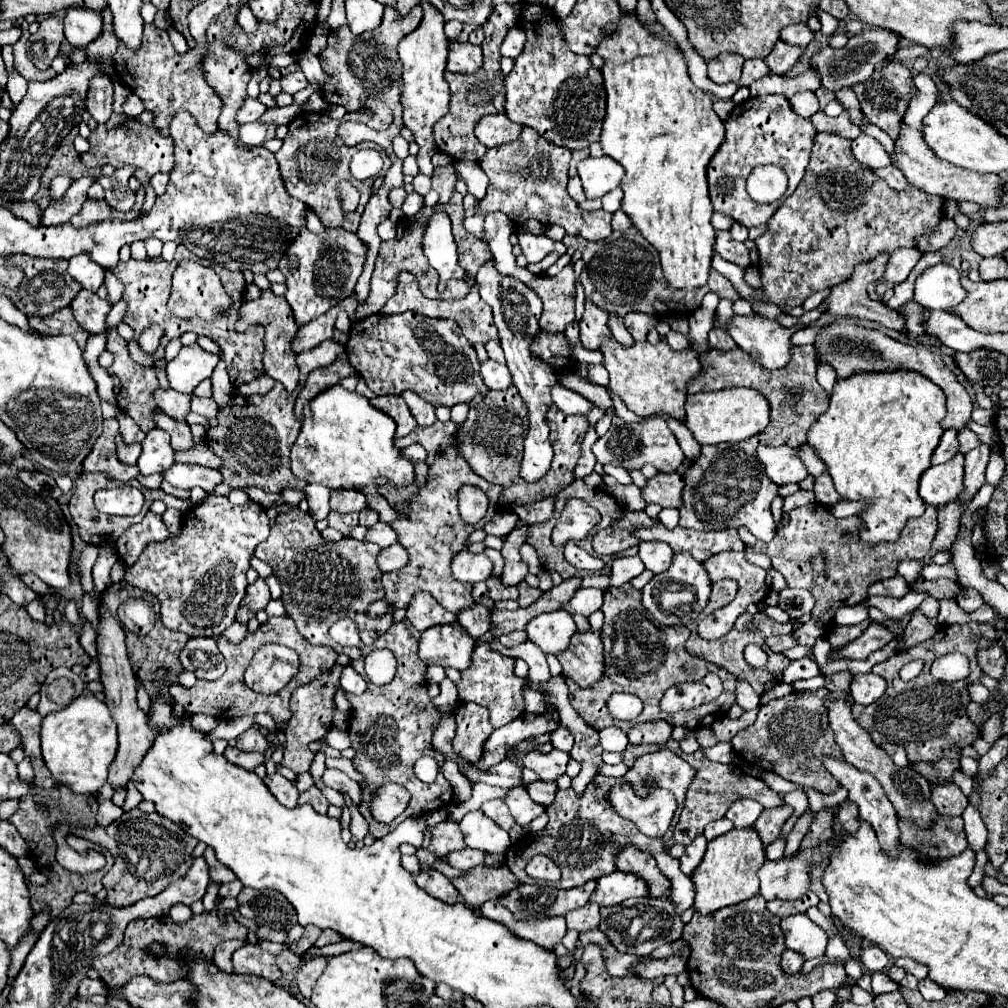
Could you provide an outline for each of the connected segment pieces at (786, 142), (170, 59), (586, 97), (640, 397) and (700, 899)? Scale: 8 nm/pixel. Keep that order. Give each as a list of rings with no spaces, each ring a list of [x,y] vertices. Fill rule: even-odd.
[[[760,95],[736,105],[730,117],[724,121],[724,127],[726,127],[726,141],[722,143],[722,147],[708,165],[708,185],[714,211],[732,217],[734,221],[738,221],[748,229],[768,223],[768,219],[794,193],[800,179],[804,177],[816,129],[810,119],[804,119],[798,113],[794,113],[790,101],[782,95]],[[762,163],[780,165],[788,175],[786,193],[778,201],[768,205],[752,201],[750,195],[746,193],[746,177],[754,167]]]
[[[144,25],[142,47],[138,51],[132,51],[124,45],[118,45],[114,63],[116,63],[116,73],[124,81],[124,85],[130,87],[130,91],[142,99],[146,109],[154,111],[156,127],[166,129],[172,123],[176,111],[188,111],[206,133],[214,133],[216,119],[220,117],[222,111],[222,99],[216,93],[216,89],[208,85],[204,77],[202,61],[206,57],[206,51],[208,43],[198,45],[186,55],[178,55],[166,31],[158,29],[156,25]]]
[[[524,3],[524,11],[518,19],[518,25],[526,29],[526,45],[520,57],[516,57],[514,69],[504,77],[506,87],[506,115],[518,123],[528,125],[534,131],[538,131],[544,139],[568,147],[568,149],[588,149],[590,143],[598,141],[604,121],[604,109],[606,109],[606,93],[604,93],[604,81],[600,69],[592,67],[586,55],[576,55],[570,49],[566,49],[562,41],[562,33],[558,27],[558,19],[552,13],[552,9],[544,5],[532,5]]]
[[[604,339],[600,351],[604,353],[604,367],[610,373],[608,389],[618,393],[630,411],[642,419],[654,413],[664,413],[684,423],[684,401],[688,397],[686,385],[704,369],[696,349],[686,347],[674,351],[666,341],[660,341],[658,345],[636,341],[632,347],[622,347],[614,339]]]
[[[754,827],[748,829],[732,829],[726,835],[716,837],[708,843],[706,855],[698,869],[692,875],[692,881],[696,885],[696,911],[698,913],[712,913],[728,905],[736,905],[740,901],[746,901],[748,897],[758,895],[760,883],[756,877],[756,871],[766,861],[766,847],[760,841],[760,835],[756,835]]]

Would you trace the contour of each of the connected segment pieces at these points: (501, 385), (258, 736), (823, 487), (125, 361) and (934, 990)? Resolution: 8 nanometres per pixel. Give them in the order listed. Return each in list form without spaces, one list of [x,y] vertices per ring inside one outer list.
[[[486,361],[482,363],[480,367],[480,373],[484,377],[484,383],[490,387],[490,389],[498,389],[498,391],[504,391],[512,385],[512,375],[508,373],[508,367],[506,365],[500,365],[496,361]]]
[[[250,727],[238,737],[238,749],[242,751],[266,751],[266,737],[260,733],[258,727]]]
[[[820,475],[820,477],[816,477],[814,495],[816,495],[816,501],[822,503],[822,505],[834,505],[834,503],[844,501],[844,497],[840,497],[840,493],[836,493],[830,475]]]
[[[110,329],[108,331],[108,335],[106,335],[106,349],[114,355],[114,363],[108,367],[108,373],[110,373],[112,381],[114,381],[114,393],[118,395],[118,405],[120,405],[120,409],[124,413],[128,413],[136,421],[136,425],[144,433],[148,433],[152,427],[156,427],[154,413],[158,409],[156,409],[156,403],[154,403],[154,397],[152,397],[154,389],[158,387],[156,371],[154,371],[154,367],[144,367],[144,365],[132,361],[130,353],[128,353],[128,343],[126,343],[126,339],[122,339],[118,335],[118,329]]]
[[[930,977],[918,981],[918,991],[926,1001],[942,1001],[946,997],[946,989],[940,987],[936,981],[932,981]]]

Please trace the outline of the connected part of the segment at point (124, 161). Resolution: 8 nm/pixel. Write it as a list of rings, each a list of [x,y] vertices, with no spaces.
[[[114,113],[112,121],[98,125],[90,135],[90,151],[82,155],[82,161],[90,167],[102,167],[106,163],[120,167],[132,165],[144,169],[148,175],[154,173],[170,173],[172,171],[172,139],[162,137],[152,127],[138,127],[136,119],[128,119],[126,115]]]

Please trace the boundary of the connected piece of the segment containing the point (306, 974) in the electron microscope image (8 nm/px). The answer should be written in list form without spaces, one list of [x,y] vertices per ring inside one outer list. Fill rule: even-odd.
[[[312,957],[302,963],[302,967],[298,971],[298,989],[306,999],[312,997],[312,989],[316,985],[320,973],[326,969],[326,963],[328,961],[324,957]]]

